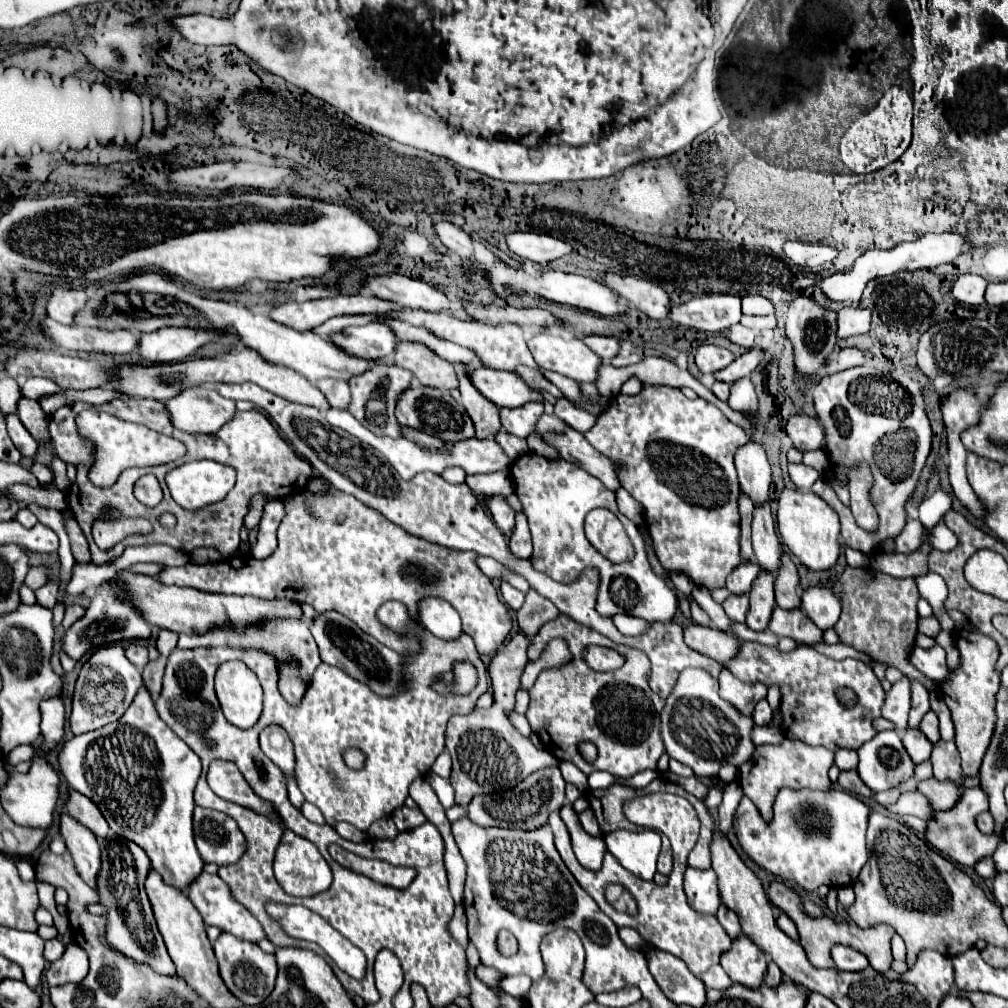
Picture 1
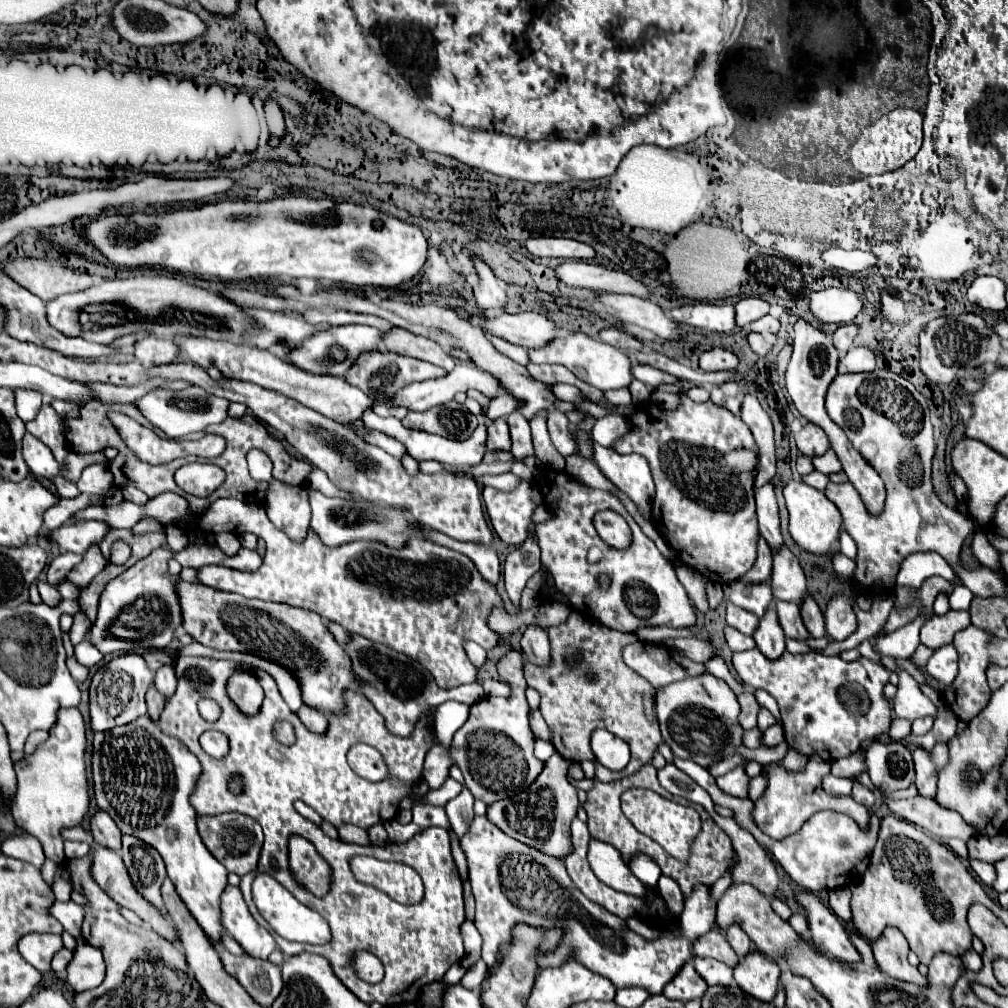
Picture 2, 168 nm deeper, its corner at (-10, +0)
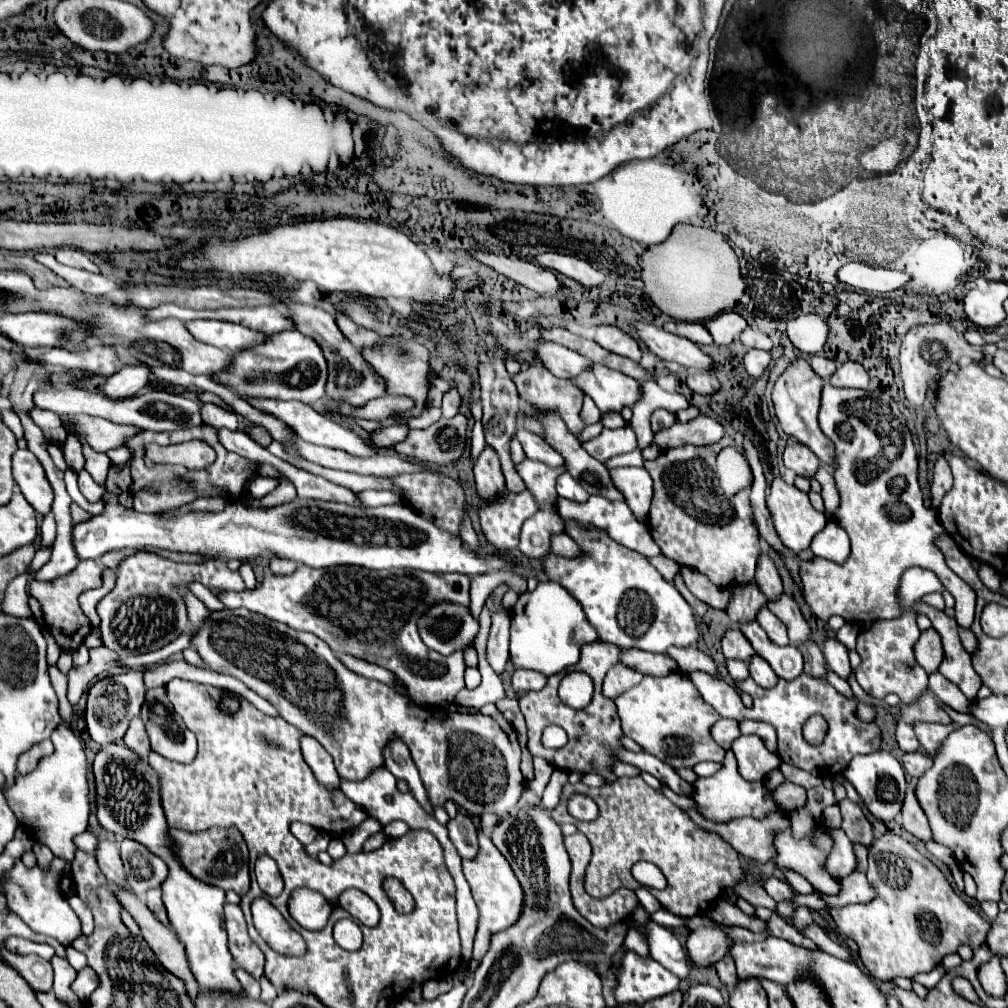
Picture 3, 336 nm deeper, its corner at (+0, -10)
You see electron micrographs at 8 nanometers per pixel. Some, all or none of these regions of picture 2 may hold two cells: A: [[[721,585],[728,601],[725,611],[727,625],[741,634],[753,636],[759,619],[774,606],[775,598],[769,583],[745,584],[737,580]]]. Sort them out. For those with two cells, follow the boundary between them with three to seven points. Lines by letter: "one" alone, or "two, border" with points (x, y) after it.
A: two, border (728, 602), (734, 603), (743, 610), (751, 611), (759, 618)

